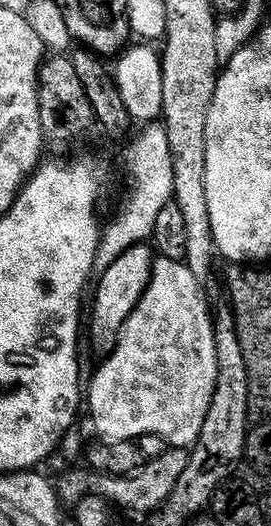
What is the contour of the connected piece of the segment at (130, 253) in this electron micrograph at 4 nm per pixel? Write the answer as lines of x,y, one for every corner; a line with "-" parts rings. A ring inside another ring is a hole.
139,244
126,248
124,252
108,268
98,274
94,285
90,290
90,298
92,294
92,311
86,314
86,338
88,334
88,342
92,345
92,350
99,356
107,356
114,348
114,344
118,344
118,332
122,332
122,324
126,324
126,316
130,316
130,312
138,304
138,300
142,296
142,292
146,292
146,284
152,275
152,259
154,250
151,245

